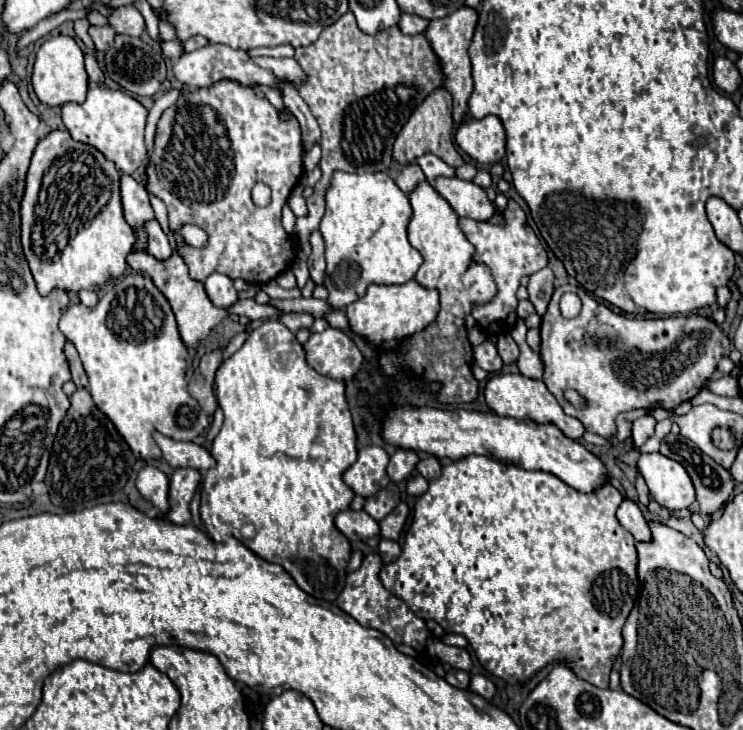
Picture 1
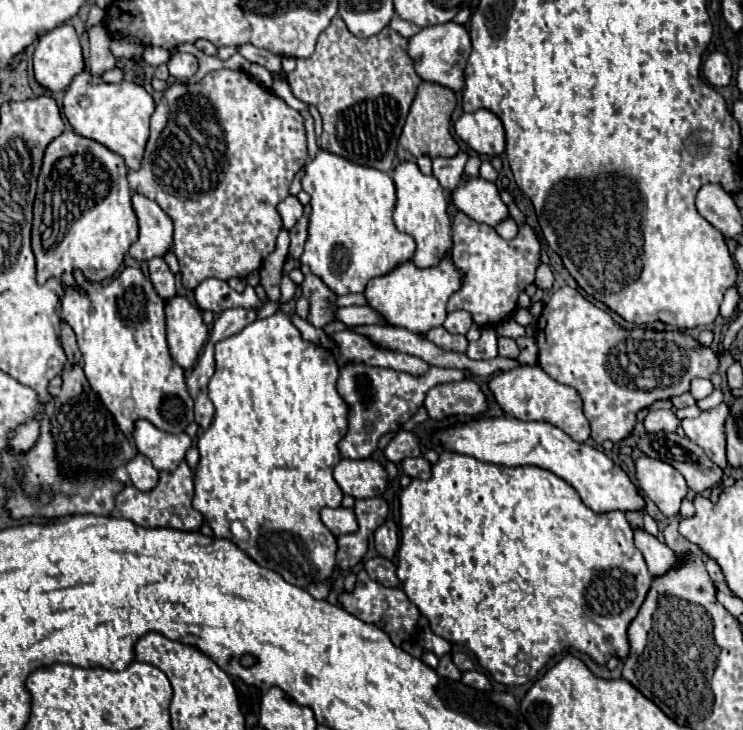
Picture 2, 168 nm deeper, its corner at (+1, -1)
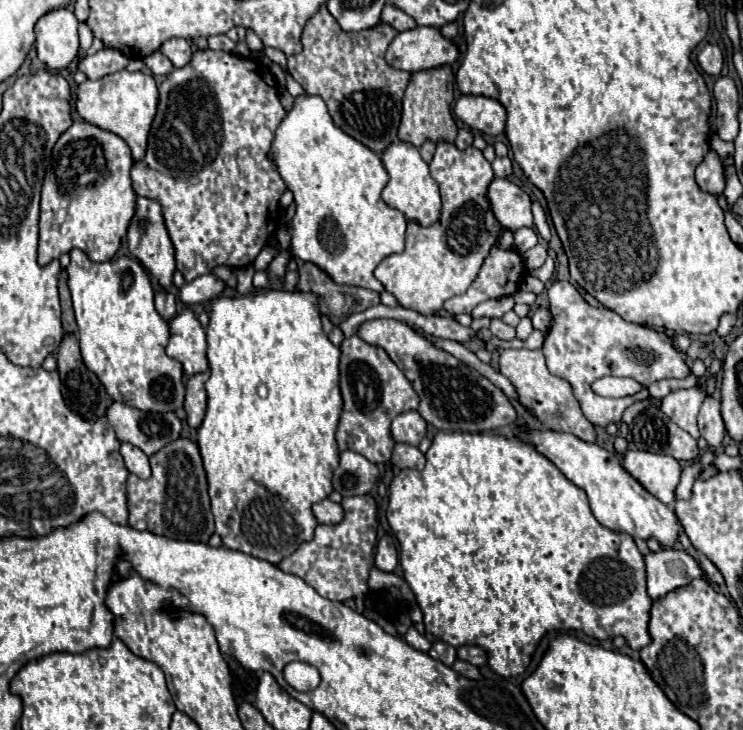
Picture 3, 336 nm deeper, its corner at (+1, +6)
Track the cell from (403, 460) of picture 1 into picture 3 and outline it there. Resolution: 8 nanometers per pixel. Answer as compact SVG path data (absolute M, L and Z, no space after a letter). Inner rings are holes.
M418 411L400 413L400 415L392 421L392 437L394 437L398 443L418 445L424 435L426 435L426 421L418 415Z

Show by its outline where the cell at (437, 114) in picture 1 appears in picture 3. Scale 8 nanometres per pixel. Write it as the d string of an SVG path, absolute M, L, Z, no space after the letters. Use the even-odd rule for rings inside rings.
M450 65L416 71L410 77L408 89L402 99L402 121L398 127L400 141L412 143L414 147L420 147L424 141L454 141L458 135L458 127L454 123L454 117L450 113L454 101L454 73Z

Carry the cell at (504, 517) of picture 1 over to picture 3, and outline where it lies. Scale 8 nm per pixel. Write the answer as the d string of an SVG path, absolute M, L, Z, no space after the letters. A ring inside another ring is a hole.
M438 431L432 439L432 445L426 453L426 467L422 471L418 469L402 469L390 483L390 503L386 509L386 519L390 523L390 529L394 537L398 539L400 547L400 565L404 571L404 579L410 585L410 589L416 595L416 603L422 609L424 615L424 627L430 635L436 639L442 639L450 643L452 647L460 645L478 645L488 655L488 665L494 673L502 677L518 677L526 671L530 665L530 659L536 651L538 641L550 633L550 631L582 631L592 639L606 641L616 635L626 637L628 645L634 651L640 651L648 643L652 643L648 635L648 619L650 619L650 607L652 599L646 593L646 567L644 557L640 555L634 539L630 535L614 533L606 527L602 527L590 507L586 493L576 487L572 481L568 481L560 469L548 461L544 455L536 451L530 443L522 441L520 437L504 437L494 433L446 433Z

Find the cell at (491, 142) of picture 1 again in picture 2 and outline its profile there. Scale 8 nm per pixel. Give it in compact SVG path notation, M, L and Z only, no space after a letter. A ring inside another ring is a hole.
M476 110L472 114L462 114L454 124L456 134L482 156L500 156L506 146L504 126L496 114L490 110Z

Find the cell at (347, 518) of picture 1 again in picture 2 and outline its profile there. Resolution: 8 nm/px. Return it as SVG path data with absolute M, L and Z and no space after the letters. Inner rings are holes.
M324 508L320 512L324 526L334 534L334 536L344 536L344 534L354 534L358 530L358 522L354 516L354 510L350 508Z

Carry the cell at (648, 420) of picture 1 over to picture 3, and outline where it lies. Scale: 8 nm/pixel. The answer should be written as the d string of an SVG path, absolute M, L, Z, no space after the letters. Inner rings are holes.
M698 383L690 389L678 389L678 391L672 391L670 395L666 395L662 399L660 409L678 427L688 431L694 439L698 439L700 433L698 433L698 425L696 425L696 415L698 415L698 409L706 397L708 397L708 393L706 393L704 385Z

